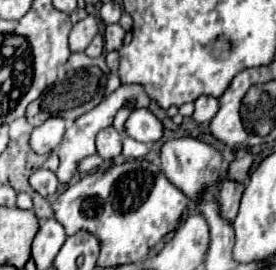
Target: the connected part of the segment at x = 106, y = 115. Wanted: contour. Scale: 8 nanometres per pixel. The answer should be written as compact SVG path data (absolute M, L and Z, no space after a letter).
M121 84L121 86L119 86L113 94L109 94L97 108L93 108L93 110L89 110L87 114L79 116L79 118L73 122L73 126L67 128L67 132L65 132L65 136L63 136L63 142L59 144L59 160L61 160L59 170L57 170L59 182L67 184L67 182L75 176L75 166L77 166L77 162L79 162L81 158L85 158L85 156L95 154L95 136L97 136L97 132L99 132L101 128L111 126L115 112L117 112L121 106L125 106L127 102L135 102L135 106L145 108L145 106L149 106L151 100L147 98L145 90L143 90L139 84Z

